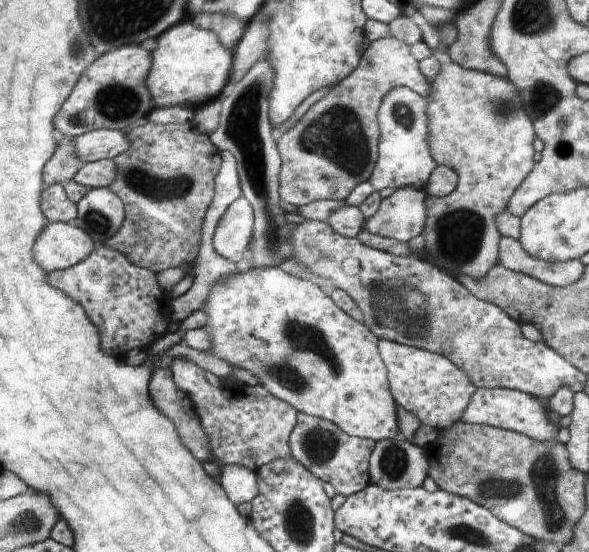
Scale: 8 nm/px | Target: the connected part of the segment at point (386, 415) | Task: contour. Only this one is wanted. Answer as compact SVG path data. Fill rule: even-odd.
M240 265L240 270L237 271L237 274L231 274L221 284L215 284L215 288L211 290L209 300L207 300L203 311L207 313L208 317L207 324L203 326L203 330L209 332L209 336L211 336L209 340L213 342L211 354L227 362L233 368L241 368L258 376L259 385L265 386L269 390L269 394L275 395L276 398L287 402L289 406L295 407L299 413L335 423L341 431L352 437L372 439L375 443L384 439L396 439L399 437L399 411L397 410L396 400L393 399L391 388L389 387L388 368L385 367L383 360L380 358L379 340L363 324L355 322L343 310L339 310L333 304L333 300L319 288L318 282L314 280L302 280L296 276L287 274L277 266L265 266L265 268L257 268L255 266L253 268L253 266Z

